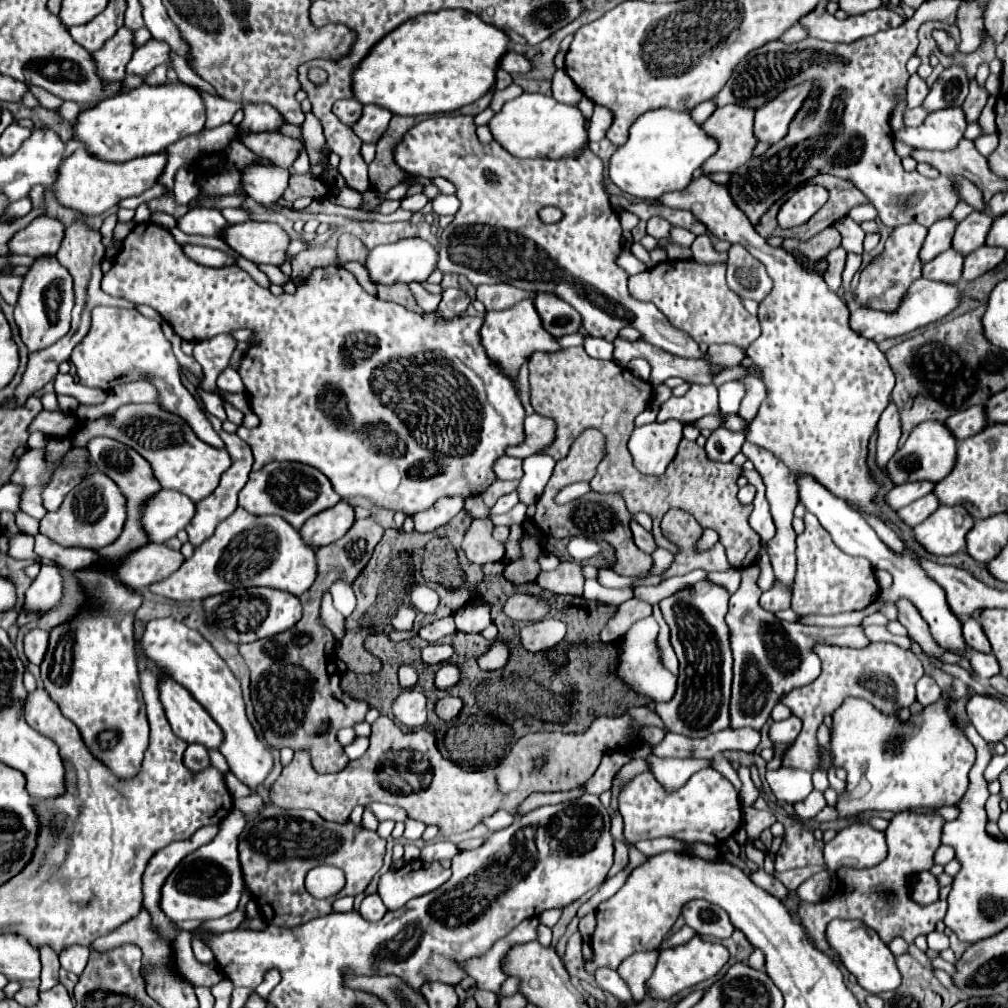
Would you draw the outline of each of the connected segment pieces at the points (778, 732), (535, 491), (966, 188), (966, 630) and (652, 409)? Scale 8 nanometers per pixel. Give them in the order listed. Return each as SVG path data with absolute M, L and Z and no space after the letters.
M791 715L789 719L774 722L769 735L773 743L789 743L797 739L799 731L801 731L801 721L795 715Z
M535 454L523 460L524 475L520 479L517 493L521 495L521 503L533 505L543 493L548 483L556 461L542 454Z
M955 177L961 183L961 201L973 205L977 211L985 211L985 203L981 197L981 191L977 191L977 187L973 187L973 183L969 183L967 179Z
M969 617L965 623L963 623L963 637L965 637L965 643L969 647L973 647L975 651L983 651L983 653L991 653L991 643L989 639L985 637L981 625L977 623L975 617Z
M649 404L647 406L647 409L640 413L636 418L635 418L635 426L639 427L642 425L645 425L647 423L654 422L656 420L657 414L659 412L659 407Z

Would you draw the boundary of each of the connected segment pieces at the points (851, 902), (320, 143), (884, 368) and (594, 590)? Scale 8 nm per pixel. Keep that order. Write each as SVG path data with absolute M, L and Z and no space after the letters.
M897 813L885 835L887 835L887 847L889 855L885 861L881 861L877 867L871 869L839 869L839 889L819 901L819 903L799 903L797 917L799 923L805 927L809 941L813 947L817 947L821 953L831 957L835 963L841 963L837 951L827 943L825 929L827 923L833 919L861 919L867 927L875 929L883 943L891 943L895 937L903 937L909 945L919 935L927 935L935 929L939 921L943 921L947 911L947 901L935 901L931 905L919 905L909 897L910 880L913 875L929 871L933 867L933 855L937 847L941 845L941 829L945 825L945 819L939 815L915 815L915 813Z
M312 112L305 114L305 121L302 125L302 133L303 138L305 139L305 148L307 150L310 163L331 167L329 165L329 157L323 155L321 151L326 144L326 140L323 135L323 128L320 121Z
M703 175L693 179L693 183L689 183L689 187L683 191L671 191L669 195L661 195L657 201L667 207L693 211L693 215L697 215L697 219L707 225L709 233L723 241L739 243L745 247L767 267L767 273L773 279L773 291L759 305L761 335L747 347L747 355L761 369L763 383L767 387L767 399L761 403L757 419L749 425L747 441L773 451L789 469L801 463L801 467L805 467L805 471L809 471L809 475L813 475L833 495L847 503L859 505L859 511L875 515L887 527L891 527L897 537L901 537L901 529L887 521L881 509L875 505L875 495L883 485L871 477L867 467L869 437L873 435L881 413L889 405L889 397L895 385L895 375L883 351L871 339L865 339L849 329L849 307L833 291L829 291L819 275L805 271L781 247L767 245L767 241L753 229L745 215L733 207L733 199L729 199L725 185L717 185Z
M594 579L585 580L582 596L587 600L596 599L612 605L612 596L616 596L616 592L623 592L621 596L625 596L625 598L631 598L634 596L632 589L607 589L598 584Z

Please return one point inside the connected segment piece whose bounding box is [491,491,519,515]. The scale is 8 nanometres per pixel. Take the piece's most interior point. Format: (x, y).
(507, 502)

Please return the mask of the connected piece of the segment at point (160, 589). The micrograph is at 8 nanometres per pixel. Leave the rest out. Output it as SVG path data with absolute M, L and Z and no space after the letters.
M237 507L235 513L221 521L215 533L201 543L173 575L169 575L169 579L153 583L149 591L173 601L203 601L211 595L263 585L301 595L313 585L315 577L315 547L307 545L297 529L279 515L257 517L243 507Z

